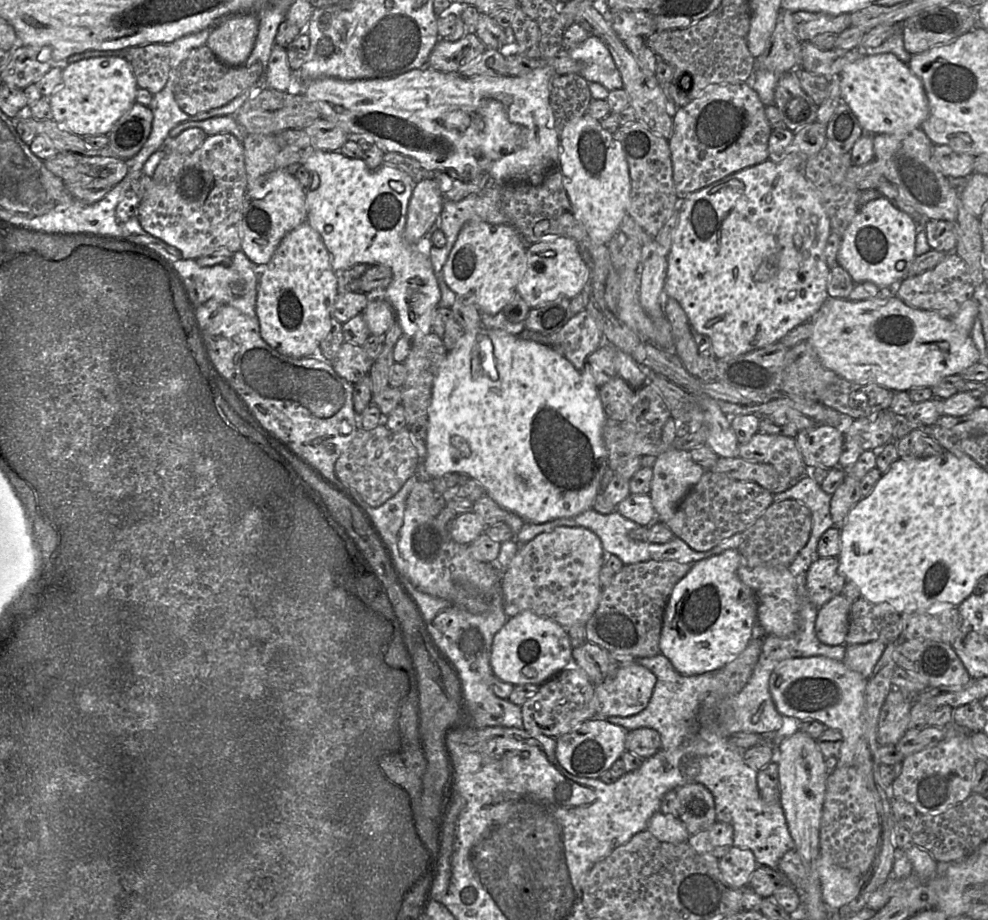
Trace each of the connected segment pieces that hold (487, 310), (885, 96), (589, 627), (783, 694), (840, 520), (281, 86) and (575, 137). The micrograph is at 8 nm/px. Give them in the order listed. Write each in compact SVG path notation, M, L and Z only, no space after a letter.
M469 222L460 231L441 273L448 288L455 293L456 300L476 307L481 313L496 315L503 312L516 294L525 265L526 248L521 236L511 225Z
M893 53L865 55L847 64L840 76L842 101L849 105L865 133L895 134L920 128L929 115L921 80Z
M675 560L624 565L611 583L602 589L598 608L585 624L587 640L611 653L628 654L635 658L661 653L659 643L668 599L675 585L691 567L692 564Z
M824 656L792 658L780 662L770 676L769 690L777 711L783 717L794 718L798 722L818 721L827 728L839 731L843 737L836 767L853 766L857 743L862 736L862 713L865 709L865 692L868 679L849 669L843 661Z
M846 477L831 495L830 514L834 527L841 528L850 510L862 499L861 481Z
M274 44L266 70L266 87L291 94L301 94L301 84L295 82L295 76L288 64L287 48Z
M586 113L562 130L558 167L569 201L590 238L598 244L607 245L627 214L631 190L628 163L620 142L602 127L600 121Z

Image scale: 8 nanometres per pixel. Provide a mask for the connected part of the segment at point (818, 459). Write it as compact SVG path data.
M818 424L798 432L795 438L807 468L839 467L845 436L842 428Z

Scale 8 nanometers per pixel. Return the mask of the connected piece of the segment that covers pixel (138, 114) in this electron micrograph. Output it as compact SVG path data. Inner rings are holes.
M134 103L133 106L122 115L113 125L108 137L108 148L113 157L118 157L125 161L134 157L146 143L152 129L153 113L149 106Z

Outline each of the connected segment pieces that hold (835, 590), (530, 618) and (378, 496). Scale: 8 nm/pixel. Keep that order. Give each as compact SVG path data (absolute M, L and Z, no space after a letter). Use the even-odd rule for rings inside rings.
M820 558L814 561L807 573L806 588L811 602L821 608L842 594L847 580L839 572L839 558Z
M525 610L508 618L493 639L490 665L493 674L514 686L542 685L573 663L573 646L568 631L552 620Z
M384 423L371 430L359 428L348 448L335 463L337 478L371 507L379 507L394 496L419 469L418 445L409 428L391 431Z

